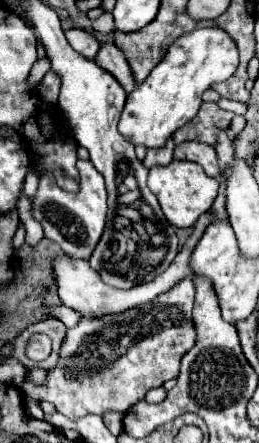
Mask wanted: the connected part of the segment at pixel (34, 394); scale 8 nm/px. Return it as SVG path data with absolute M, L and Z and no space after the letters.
M185 278L181 284L173 286L169 292L157 296L149 304L135 306L129 310L119 312L117 316L85 316L75 328L67 328L67 336L59 350L59 360L53 372L47 372L47 380L43 386L33 382L23 382L19 390L23 392L25 400L35 402L51 402L57 412L63 416L77 420L87 414L105 414L107 410L127 412L133 404L145 398L147 390L163 386L163 382L179 376L181 358L195 346L195 324L191 318L193 310L193 296L195 288L191 278Z

